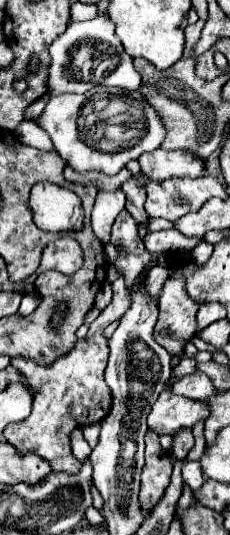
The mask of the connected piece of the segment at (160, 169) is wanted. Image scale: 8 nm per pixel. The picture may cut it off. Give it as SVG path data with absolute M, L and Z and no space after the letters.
M154 150L138 158L140 172L150 180L166 180L168 176L200 176L204 160L192 160L188 152Z

